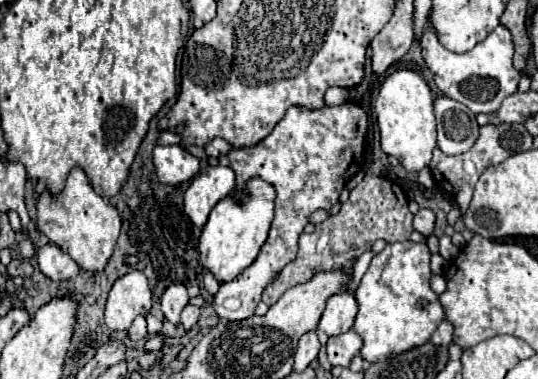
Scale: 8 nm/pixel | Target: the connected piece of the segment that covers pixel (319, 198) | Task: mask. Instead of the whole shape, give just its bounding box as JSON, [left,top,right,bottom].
[212,102,368,322]

